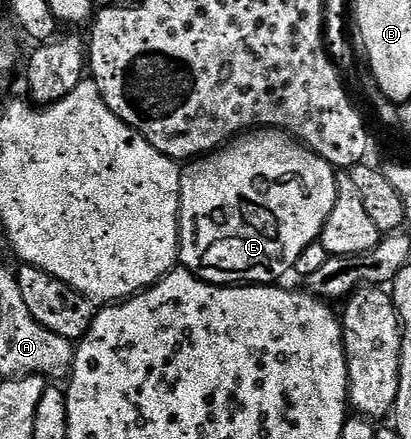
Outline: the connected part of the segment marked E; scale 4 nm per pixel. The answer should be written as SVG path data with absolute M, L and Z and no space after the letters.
M251 130L227 143L225 146L207 154L199 156L182 168L180 182L180 264L185 271L194 273L204 282L221 284L223 286L270 286L287 271L293 269L297 259L305 248L315 243L321 237L324 222L328 222L328 214L332 214L332 206L336 206L338 193L338 177L336 169L324 158L310 151L305 144L294 139L293 136L281 130Z

